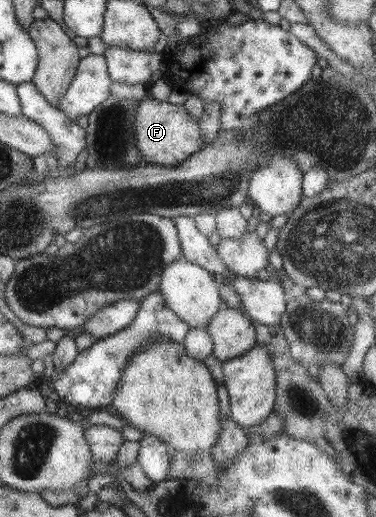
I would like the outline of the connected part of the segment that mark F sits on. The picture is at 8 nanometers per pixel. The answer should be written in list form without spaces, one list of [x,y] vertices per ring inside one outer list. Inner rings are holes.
[[[143,98],[135,107],[133,121],[134,146],[146,165],[162,167],[178,166],[191,154],[201,150],[201,139],[197,120],[193,120],[183,105],[174,105],[167,101],[158,102],[153,98]]]

